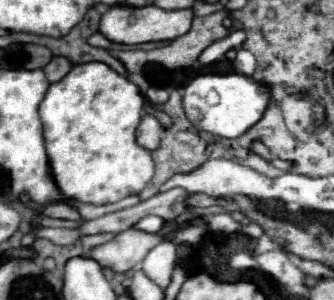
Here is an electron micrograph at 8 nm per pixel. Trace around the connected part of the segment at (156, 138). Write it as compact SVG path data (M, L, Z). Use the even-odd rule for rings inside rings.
M145 114L139 128L137 128L137 142L147 150L155 150L155 148L159 148L161 132L163 132L161 122L155 116Z

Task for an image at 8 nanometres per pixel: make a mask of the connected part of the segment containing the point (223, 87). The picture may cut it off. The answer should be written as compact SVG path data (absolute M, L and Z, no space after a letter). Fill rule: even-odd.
M201 74L185 88L183 110L191 124L219 138L237 138L263 116L269 102L269 88L249 80L243 74Z

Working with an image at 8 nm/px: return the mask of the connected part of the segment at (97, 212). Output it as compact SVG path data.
M71 200L73 206L81 212L83 220L93 220L93 218L99 218L103 214L109 214L109 212L117 212L119 206L117 204L107 204L107 206L93 206L93 204L81 204L81 202L75 202Z

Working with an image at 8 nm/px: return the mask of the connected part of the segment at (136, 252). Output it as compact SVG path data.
M167 222L167 226L159 234L147 234L129 228L125 232L119 232L111 242L89 250L85 258L99 262L101 268L111 268L113 272L129 272L135 266L139 266L141 260L147 256L147 252L173 230L175 226L171 222Z

